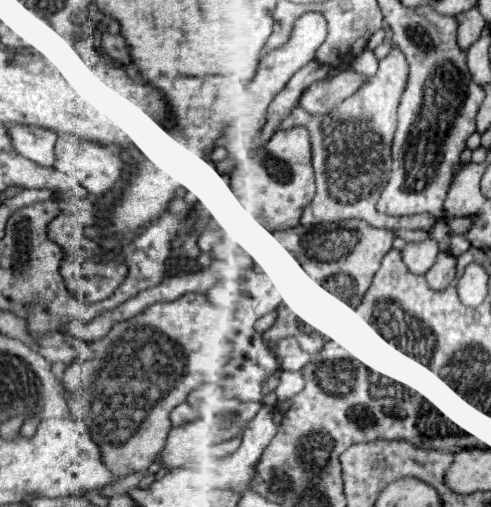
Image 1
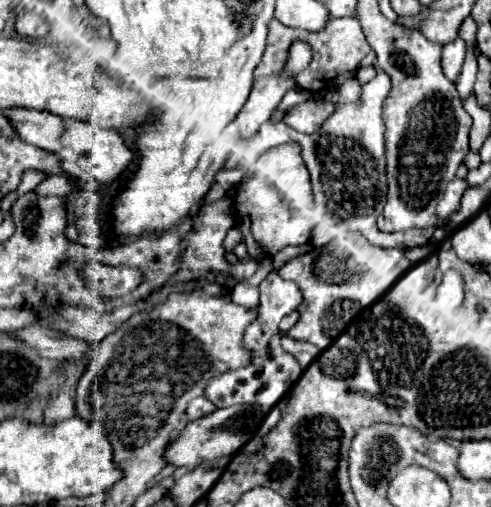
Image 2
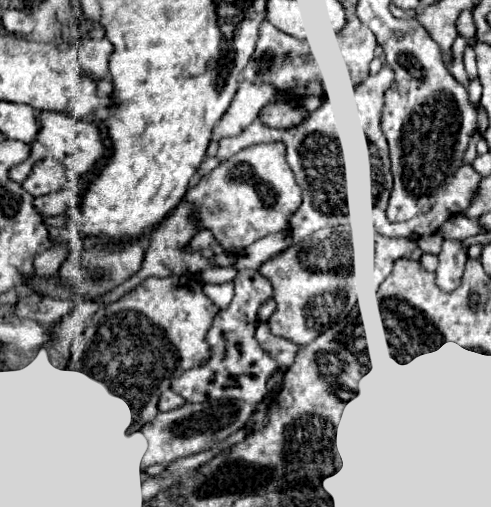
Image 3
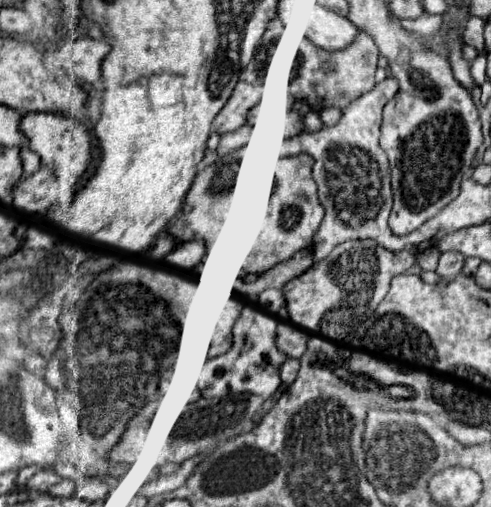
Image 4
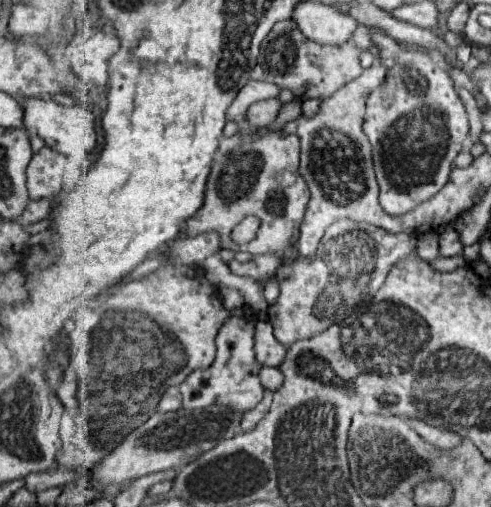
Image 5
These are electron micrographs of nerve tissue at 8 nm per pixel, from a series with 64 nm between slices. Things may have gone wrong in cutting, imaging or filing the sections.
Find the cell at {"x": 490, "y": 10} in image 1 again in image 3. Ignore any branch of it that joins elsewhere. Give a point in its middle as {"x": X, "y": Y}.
{"x": 466, "y": 27}

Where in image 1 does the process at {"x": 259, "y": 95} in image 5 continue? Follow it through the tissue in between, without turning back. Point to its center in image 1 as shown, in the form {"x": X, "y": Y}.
{"x": 277, "y": 68}

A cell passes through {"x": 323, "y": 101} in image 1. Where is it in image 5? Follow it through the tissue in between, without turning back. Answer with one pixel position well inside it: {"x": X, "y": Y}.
{"x": 260, "y": 115}

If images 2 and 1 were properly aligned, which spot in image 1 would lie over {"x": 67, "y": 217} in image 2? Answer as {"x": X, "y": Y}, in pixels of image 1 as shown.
{"x": 53, "y": 223}

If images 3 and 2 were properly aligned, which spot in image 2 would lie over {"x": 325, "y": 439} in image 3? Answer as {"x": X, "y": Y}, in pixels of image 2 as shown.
{"x": 331, "y": 434}

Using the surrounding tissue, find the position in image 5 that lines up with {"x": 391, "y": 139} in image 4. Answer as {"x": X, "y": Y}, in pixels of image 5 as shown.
{"x": 377, "y": 125}

